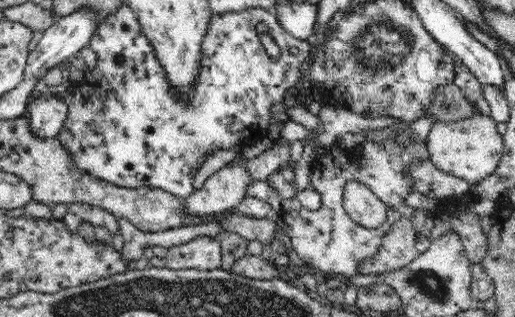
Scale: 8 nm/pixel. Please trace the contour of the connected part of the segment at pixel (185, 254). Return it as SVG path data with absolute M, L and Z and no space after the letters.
M202 236L172 246L165 258L166 268L210 271L221 268L222 246L217 237Z

